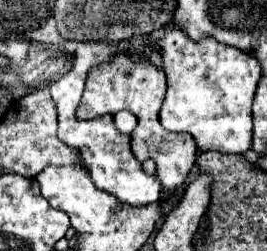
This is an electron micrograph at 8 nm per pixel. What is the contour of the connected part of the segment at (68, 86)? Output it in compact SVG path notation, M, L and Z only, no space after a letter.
M78 45L76 47L76 57L74 57L74 67L72 71L68 71L62 79L58 79L56 83L50 85L50 95L52 101L56 105L58 111L58 139L62 143L66 143L68 147L78 149L80 153L80 161L86 167L86 171L90 173L92 183L110 193L112 197L116 197L118 201L132 205L132 207L142 207L142 205L150 205L160 201L160 181L156 177L150 177L142 171L142 163L134 159L134 155L130 153L130 135L118 133L114 127L114 119L110 115L102 115L90 121L78 121L74 117L78 101L82 97L82 89L84 89L84 81L88 71L94 65L100 65L104 61L108 61L110 57L114 57L116 53L120 53L120 47L114 45Z

